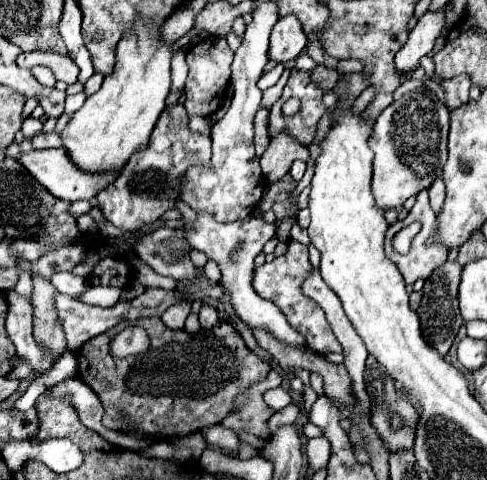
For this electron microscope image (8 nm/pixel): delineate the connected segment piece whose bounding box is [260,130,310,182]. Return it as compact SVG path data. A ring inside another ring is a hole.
M282 130L278 136L272 138L268 150L260 158L262 174L266 176L268 182L278 182L280 174L286 174L292 166L294 160L304 160L308 162L310 152L304 144L298 144L288 130Z

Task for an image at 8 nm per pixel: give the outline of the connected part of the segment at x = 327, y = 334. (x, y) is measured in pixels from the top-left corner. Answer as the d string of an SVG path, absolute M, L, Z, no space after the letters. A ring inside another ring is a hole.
M290 240L288 242L288 250L286 254L274 258L272 262L266 262L264 266L260 268L254 268L254 290L274 302L282 314L286 316L288 324L298 330L306 340L308 340L308 346L318 352L318 354L326 354L326 352L342 352L342 346L340 342L336 340L334 332L330 330L330 324L326 322L326 316L324 316L324 310L308 296L302 294L302 284L304 284L304 278L310 274L312 270L312 264L308 260L308 246L296 242L296 240Z

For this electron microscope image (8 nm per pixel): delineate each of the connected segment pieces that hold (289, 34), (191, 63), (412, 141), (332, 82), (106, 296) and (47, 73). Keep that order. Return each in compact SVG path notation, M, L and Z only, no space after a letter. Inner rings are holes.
M282 16L270 34L270 60L280 64L292 62L306 48L308 40L296 16Z
M206 38L198 44L194 44L190 50L188 50L188 56L186 56L186 62L188 62L188 78L186 78L186 88L184 88L184 94L186 94L186 100L184 100L184 106L188 110L188 116L212 116L218 106L220 106L220 100L224 98L224 92L226 92L226 86L230 84L230 64L232 64L232 58L234 58L234 52L228 48L228 42L226 38Z
M426 88L404 94L404 104L390 104L374 124L370 136L370 148L374 152L374 178L372 194L376 206L382 210L400 208L410 196L418 194L424 188L442 176L442 168L448 158L446 138L448 138L448 120L450 112L444 104L436 104L436 98L430 98Z
M319 65L311 71L311 76L323 90L332 90L336 86L340 74L335 69Z
M90 286L84 296L82 302L94 304L94 306L112 306L118 302L122 290L120 288L108 288L108 286Z
M34 66L34 68L32 68L32 74L36 76L36 80L38 80L42 86L54 86L54 84L56 84L56 78L54 78L54 74L52 74L50 68Z

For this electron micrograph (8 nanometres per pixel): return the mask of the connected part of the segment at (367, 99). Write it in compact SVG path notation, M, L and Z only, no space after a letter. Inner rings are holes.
M374 87L366 88L354 101L354 114L361 113L372 101L376 94Z

